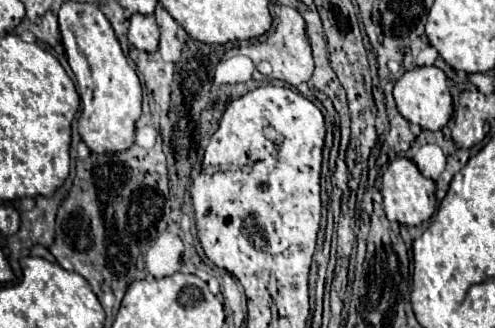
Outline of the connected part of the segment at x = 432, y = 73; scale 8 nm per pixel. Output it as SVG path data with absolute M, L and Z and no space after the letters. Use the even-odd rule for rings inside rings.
M421 66L421 68L413 68L413 70L405 72L397 80L397 84L393 88L393 96L395 96L397 108L403 114L403 118L419 124L425 130L441 130L453 114L453 102L451 102L447 76L437 66Z

